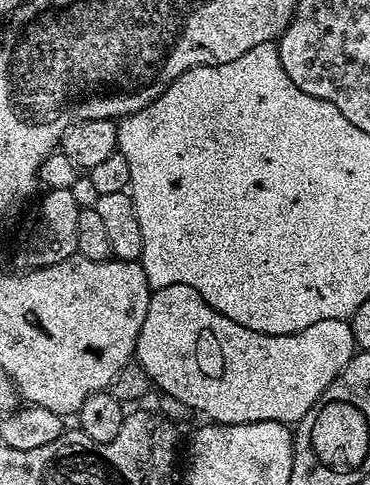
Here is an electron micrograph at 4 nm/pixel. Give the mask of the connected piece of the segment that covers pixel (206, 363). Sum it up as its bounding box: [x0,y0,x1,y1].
[136,286,354,425]

